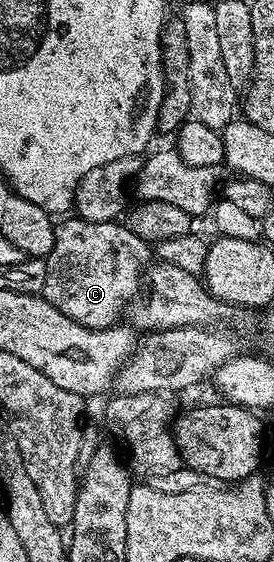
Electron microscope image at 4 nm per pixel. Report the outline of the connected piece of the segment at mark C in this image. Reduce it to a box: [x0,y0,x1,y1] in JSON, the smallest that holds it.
[42,216,150,330]

